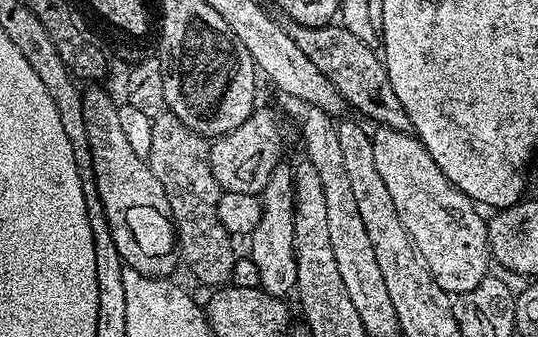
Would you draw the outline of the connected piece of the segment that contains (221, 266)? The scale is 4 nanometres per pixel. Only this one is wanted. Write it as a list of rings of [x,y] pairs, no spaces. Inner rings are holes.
[[[169,113],[157,115],[153,120],[152,149],[148,162],[152,173],[156,173],[156,181],[164,185],[164,193],[170,202],[181,262],[198,278],[199,284],[211,289],[229,284],[236,258],[235,240],[228,229],[220,225],[218,199],[223,190],[210,168],[207,136],[188,129],[188,125]]]

